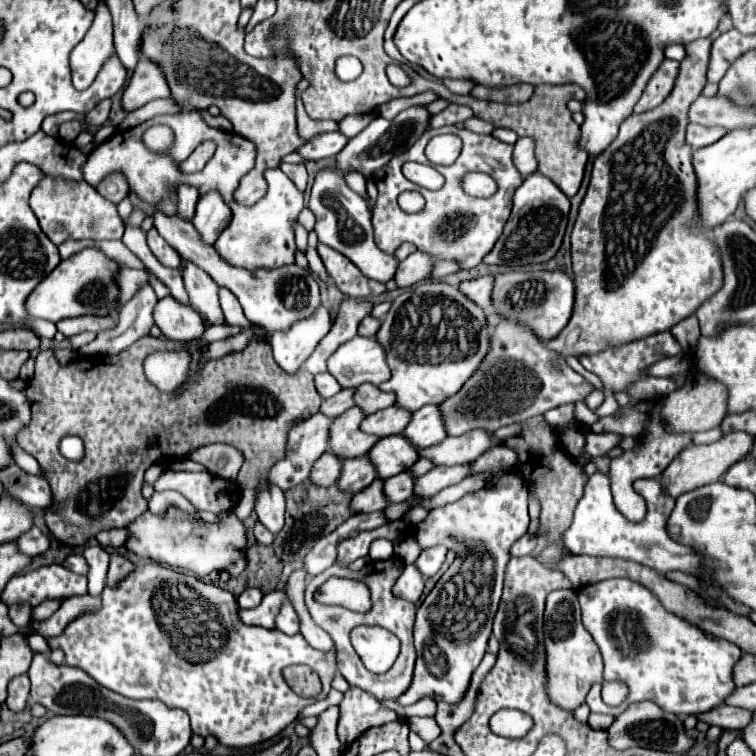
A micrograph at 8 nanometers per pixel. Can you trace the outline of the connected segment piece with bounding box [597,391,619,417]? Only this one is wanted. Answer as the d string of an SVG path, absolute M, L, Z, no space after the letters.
M607 391L607 397L605 397L605 401L603 401L601 409L597 409L597 415L599 415L599 417L605 417L605 415L613 415L617 409L619 409L619 405L617 405L617 401L615 401L613 393L611 393L611 391Z

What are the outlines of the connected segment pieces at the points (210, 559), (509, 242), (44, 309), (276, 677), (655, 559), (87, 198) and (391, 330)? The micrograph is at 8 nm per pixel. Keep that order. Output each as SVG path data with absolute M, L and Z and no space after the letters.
M169 507L165 515L153 515L151 511L145 511L141 519L135 519L133 525L127 527L127 531L127 551L161 565L189 569L201 579L211 571L227 571L231 577L239 577L247 567L247 533L243 521L239 521L233 511L219 513L217 523L195 521L177 507Z
M541 173L529 175L517 187L513 195L511 217L501 237L497 239L495 247L491 249L491 253L483 257L483 263L525 267L525 265L537 265L553 259L561 247L567 227L567 217L569 217L569 199L565 197L565 193L561 193L557 185L553 185L553 181L541 177Z
M83 249L77 255L61 261L37 289L27 297L25 309L29 317L39 317L47 321L61 321L79 315L109 315L117 309L117 285L113 275L117 271L117 261L107 259L99 249Z
M151 563L135 569L115 589L105 587L101 599L101 611L81 615L69 623L63 635L49 639L51 649L61 647L65 651L65 665L85 669L107 689L131 699L159 699L169 707L187 711L193 733L201 737L213 735L225 747L251 747L273 739L297 719L297 713L305 705L311 703L311 699L297 697L297 693L285 683L281 671L287 665L309 665L321 677L323 691L313 701L325 699L331 689L337 671L333 651L313 649L301 633L285 635L277 629L243 625L237 615L239 607L235 597L213 583L207 585L191 575Z
M593 473L589 483L585 485L585 495L575 509L575 519L563 537L565 547L577 555L591 553L591 555L609 555L609 557L631 559L631 561L637 561L641 565L647 565L647 567L659 571L661 575L665 575L667 571L683 571L689 575L701 573L699 555L691 547L675 543L667 535L665 523L667 523L667 517L669 517L675 501L663 493L661 483L657 479L637 479L633 483L633 489L647 501L647 515L639 523L633 523L627 517L623 517L617 511L617 507L613 505L609 475Z
M41 179L31 193L31 209L39 219L43 233L55 243L61 245L69 239L121 239L125 225L117 215L117 207L103 199L89 183L81 181L77 185L69 181Z
M429 281L415 285L393 299L391 309L381 321L375 339L385 349L387 365L391 369L391 379L381 383L379 389L395 393L395 405L407 411L415 411L429 403L439 405L445 401L445 397L457 393L457 389L461 389L461 385L473 375L473 369L477 369L481 357L485 357L485 351L489 351L489 331L483 311L477 309L477 305L473 305L467 297L461 297L461 293L457 293L457 287Z

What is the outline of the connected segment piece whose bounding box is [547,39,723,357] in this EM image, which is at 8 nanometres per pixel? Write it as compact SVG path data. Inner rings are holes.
M701 39L701 41L693 41L687 47L687 57L681 61L679 67L679 75L675 79L675 87L669 93L669 97L661 103L661 107L653 109L653 111L645 111L641 115L631 115L627 117L621 127L619 127L619 135L617 139L593 161L593 173L591 173L591 183L587 189L587 195L579 207L579 215L571 233L571 261L573 261L573 283L575 283L575 305L573 305L573 315L571 321L567 323L567 327L547 343L547 347L563 357L581 357L581 355L597 355L603 349L609 349L611 345L625 345L629 341L637 341L643 337L649 337L653 333L659 331L667 331L673 325L677 325L679 321L683 321L685 317L693 315L697 311L697 307L709 299L721 285L723 285L723 269L721 269L721 261L717 257L717 249L713 249L713 241L709 241L709 231L705 233L691 233L689 225L693 225L697 221L697 211L695 211L695 173L693 173L693 165L691 165L691 147L685 141L685 127L689 123L687 119L687 111L689 105L699 97L699 93L703 91L705 83L707 83L707 63L709 63L709 51L711 51L711 39Z

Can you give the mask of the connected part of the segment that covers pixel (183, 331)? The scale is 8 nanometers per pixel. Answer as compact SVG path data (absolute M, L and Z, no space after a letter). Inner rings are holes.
M171 295L163 297L155 307L155 325L171 341L193 341L205 331L201 315L193 307L179 303Z

